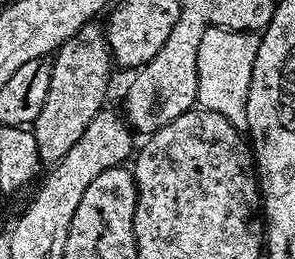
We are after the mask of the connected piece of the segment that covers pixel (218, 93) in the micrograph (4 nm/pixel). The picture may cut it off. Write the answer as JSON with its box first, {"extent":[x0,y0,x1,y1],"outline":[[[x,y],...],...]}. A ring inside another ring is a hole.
{"extent":[197,26,258,129],"outline":[[[226,26],[208,27],[197,50],[198,107],[213,110],[213,114],[221,114],[221,118],[225,118],[237,129],[246,129],[247,99],[258,49],[258,35],[235,32]]]}

